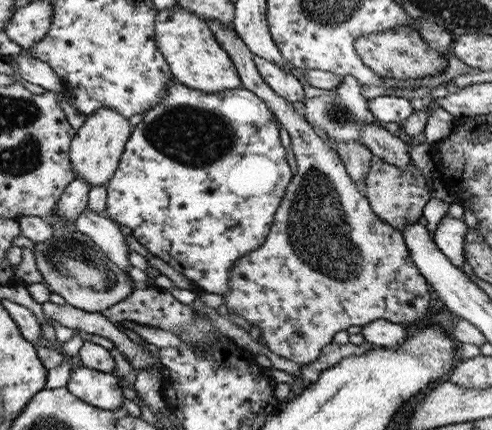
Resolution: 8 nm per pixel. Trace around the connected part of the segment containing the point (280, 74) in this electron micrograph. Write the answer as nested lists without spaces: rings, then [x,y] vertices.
[[[253,55],[256,68],[260,76],[268,83],[270,88],[282,96],[288,102],[298,102],[304,100],[304,85],[291,73],[286,72],[282,67],[264,60],[259,56]]]

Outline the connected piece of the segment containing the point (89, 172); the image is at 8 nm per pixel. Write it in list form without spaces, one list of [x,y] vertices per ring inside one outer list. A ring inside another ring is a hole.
[[[98,108],[94,114],[87,115],[84,124],[78,129],[69,147],[69,160],[78,179],[92,186],[105,186],[116,173],[133,127],[128,117],[112,108]]]

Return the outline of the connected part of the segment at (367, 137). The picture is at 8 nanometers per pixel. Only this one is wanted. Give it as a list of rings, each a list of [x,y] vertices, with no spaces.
[[[364,123],[360,129],[359,140],[374,157],[388,164],[394,164],[399,168],[407,168],[408,164],[412,164],[411,154],[408,153],[405,142],[376,123]]]

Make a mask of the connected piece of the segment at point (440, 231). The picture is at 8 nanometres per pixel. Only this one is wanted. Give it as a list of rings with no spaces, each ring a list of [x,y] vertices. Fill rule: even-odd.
[[[446,214],[438,223],[433,240],[438,250],[450,260],[453,266],[461,269],[464,261],[464,242],[468,234],[468,224],[465,220],[453,218]]]

